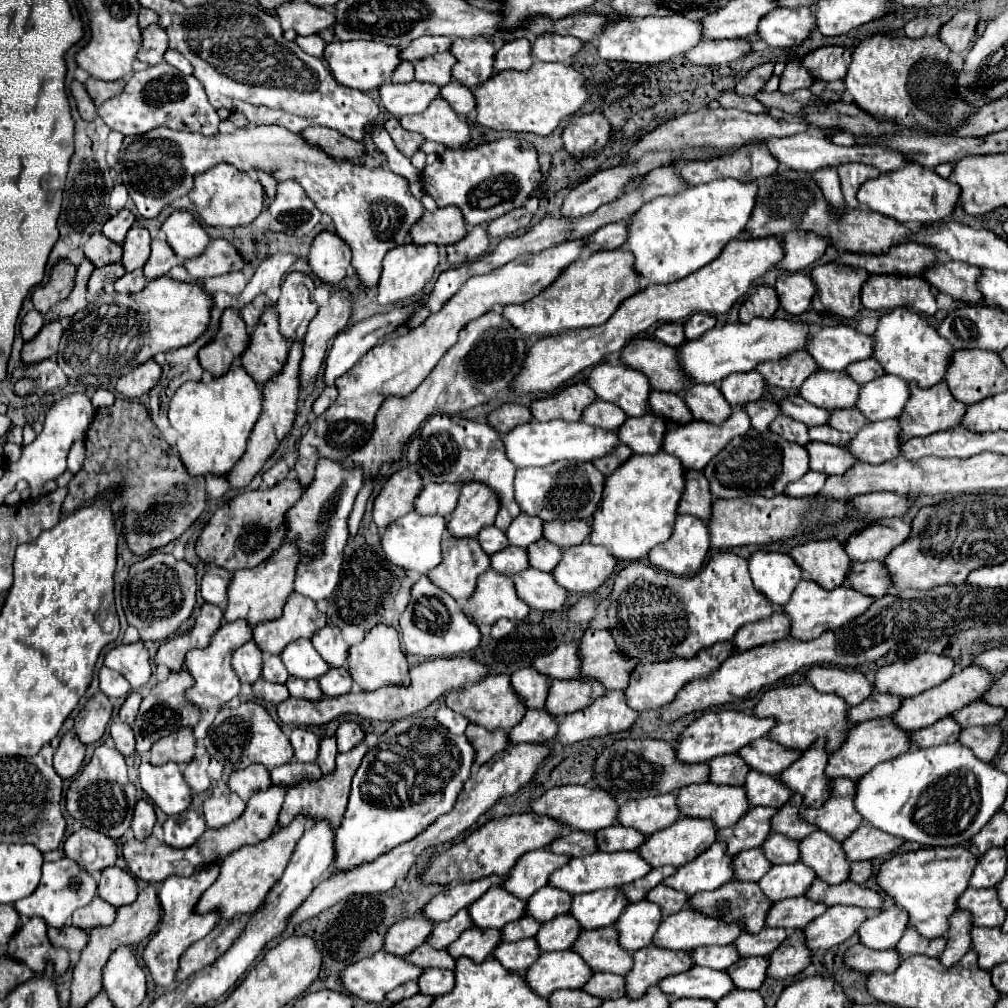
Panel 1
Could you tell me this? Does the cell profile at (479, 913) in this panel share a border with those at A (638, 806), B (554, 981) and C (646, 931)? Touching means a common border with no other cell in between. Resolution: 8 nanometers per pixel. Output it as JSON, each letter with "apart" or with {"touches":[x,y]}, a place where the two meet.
{"A":"apart","B":"apart","C":"apart"}

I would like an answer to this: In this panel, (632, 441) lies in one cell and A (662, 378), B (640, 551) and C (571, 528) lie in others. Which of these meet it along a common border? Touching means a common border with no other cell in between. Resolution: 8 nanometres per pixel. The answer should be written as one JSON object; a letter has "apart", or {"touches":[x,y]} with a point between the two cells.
{"A":"apart","B":{"touches":[646,453]},"C":"apart"}

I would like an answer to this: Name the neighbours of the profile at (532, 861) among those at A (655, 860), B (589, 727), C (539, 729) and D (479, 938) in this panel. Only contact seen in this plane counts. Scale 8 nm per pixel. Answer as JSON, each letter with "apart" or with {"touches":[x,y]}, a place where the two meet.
{"A":"apart","B":"apart","C":"apart","D":"apart"}

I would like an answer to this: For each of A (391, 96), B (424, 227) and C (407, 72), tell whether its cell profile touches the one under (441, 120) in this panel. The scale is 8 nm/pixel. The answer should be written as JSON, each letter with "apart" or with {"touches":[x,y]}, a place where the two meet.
{"A":{"touches":[422,110]},"B":"apart","C":"apart"}

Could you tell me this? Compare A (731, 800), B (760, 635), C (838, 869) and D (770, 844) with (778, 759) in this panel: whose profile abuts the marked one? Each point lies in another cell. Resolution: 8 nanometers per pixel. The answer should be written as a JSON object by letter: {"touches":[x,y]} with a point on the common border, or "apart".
{"A":"apart","B":"apart","C":"apart","D":"apart"}

